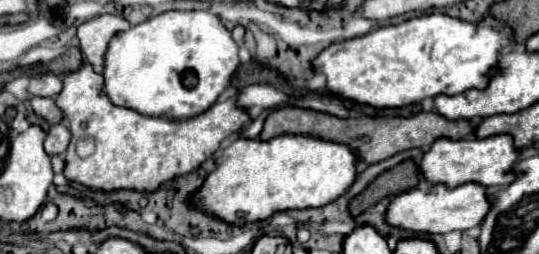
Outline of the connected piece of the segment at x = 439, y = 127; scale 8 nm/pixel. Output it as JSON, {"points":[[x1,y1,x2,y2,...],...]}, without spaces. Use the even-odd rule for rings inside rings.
{"points":[[278,108,272,110,270,116,264,122,264,130,260,134,260,140,270,140,280,134,308,134,308,136,320,136,324,140,334,140,334,142,344,142,352,148,356,148,358,158,376,164,382,162,398,152,410,150,410,148,424,148,432,146,438,138,452,138,460,140,466,136,474,134,474,126,468,120,448,120,440,116,438,112,430,114,420,114,414,118,370,118,370,116,360,116,360,118,338,118,326,112,316,112,316,110,304,110,304,108]]}

